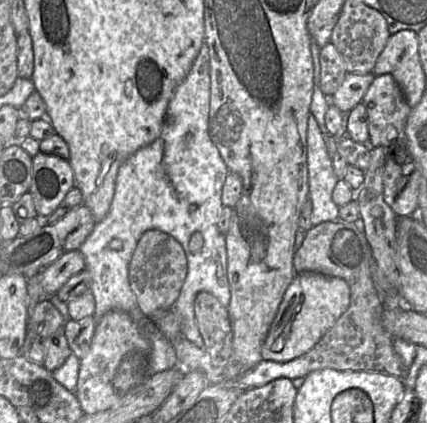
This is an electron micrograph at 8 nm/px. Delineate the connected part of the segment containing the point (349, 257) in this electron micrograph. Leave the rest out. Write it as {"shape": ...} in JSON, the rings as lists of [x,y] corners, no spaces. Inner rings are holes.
{"shape":[[[360,219],[355,223],[333,221],[312,227],[305,234],[299,250],[294,253],[295,276],[311,272],[340,278],[350,288],[348,309],[322,339],[301,356],[308,361],[311,373],[323,369],[334,369],[383,373],[402,380],[406,378],[409,369],[403,365],[394,351],[394,338],[382,326],[381,318],[385,307],[371,278],[371,259],[371,247],[361,227]]]}

